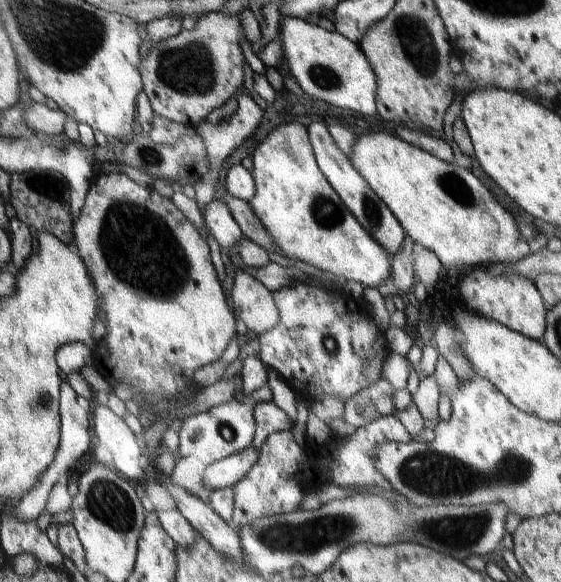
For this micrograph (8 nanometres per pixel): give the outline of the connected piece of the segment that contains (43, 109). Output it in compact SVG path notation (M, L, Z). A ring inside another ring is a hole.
M32 102L32 107L26 109L24 113L26 117L26 127L30 127L30 133L38 131L38 133L46 133L52 137L64 132L65 113L63 111L54 111L49 109L46 104Z

